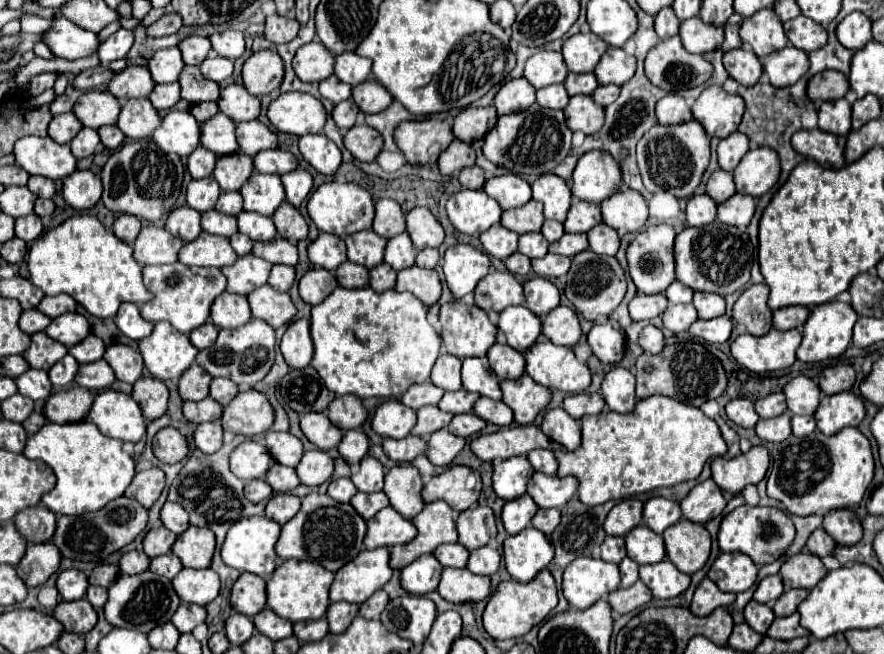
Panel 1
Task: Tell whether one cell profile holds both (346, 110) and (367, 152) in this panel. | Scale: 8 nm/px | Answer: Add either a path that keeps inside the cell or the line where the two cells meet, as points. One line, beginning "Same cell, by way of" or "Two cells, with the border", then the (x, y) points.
Two cells, with the border (343, 135), (346, 135), (348, 133), (348, 130), (350, 130), (352, 126), (357, 125), (359, 122)

